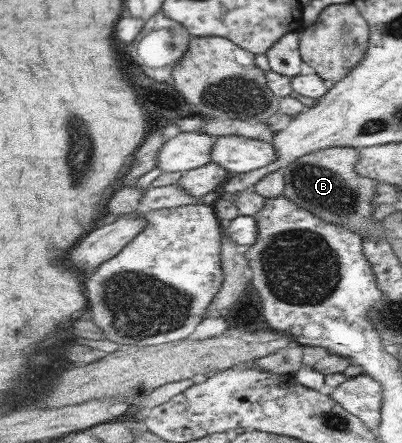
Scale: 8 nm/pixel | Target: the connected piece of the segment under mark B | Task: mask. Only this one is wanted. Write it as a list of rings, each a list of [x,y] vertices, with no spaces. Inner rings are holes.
[[[330,147],[298,157],[281,169],[284,173],[282,195],[322,220],[358,233],[362,241],[386,241],[382,220],[373,218],[373,195],[378,183],[357,172],[359,155],[357,148]]]

